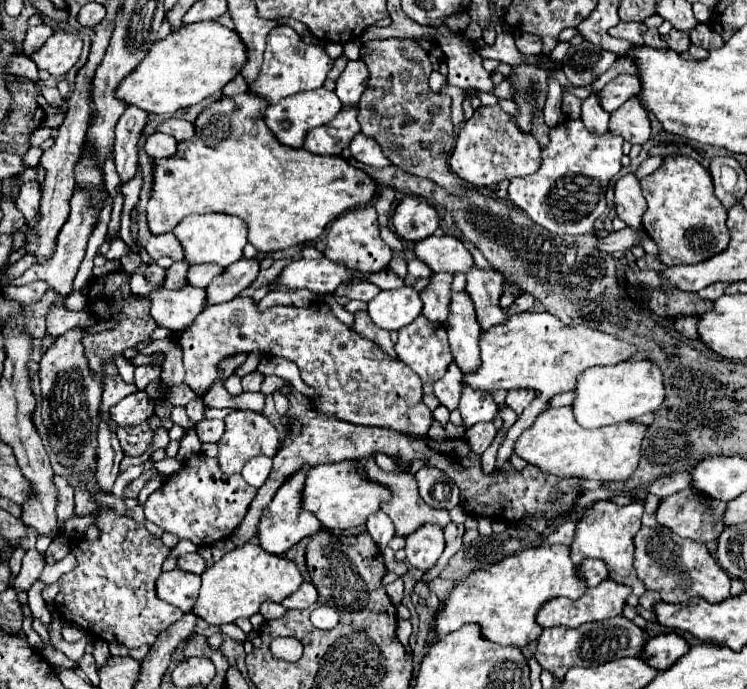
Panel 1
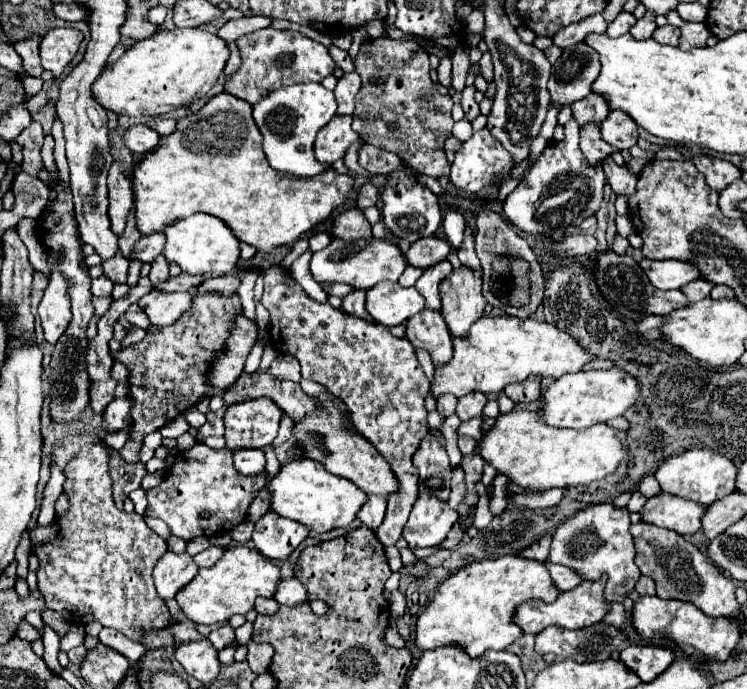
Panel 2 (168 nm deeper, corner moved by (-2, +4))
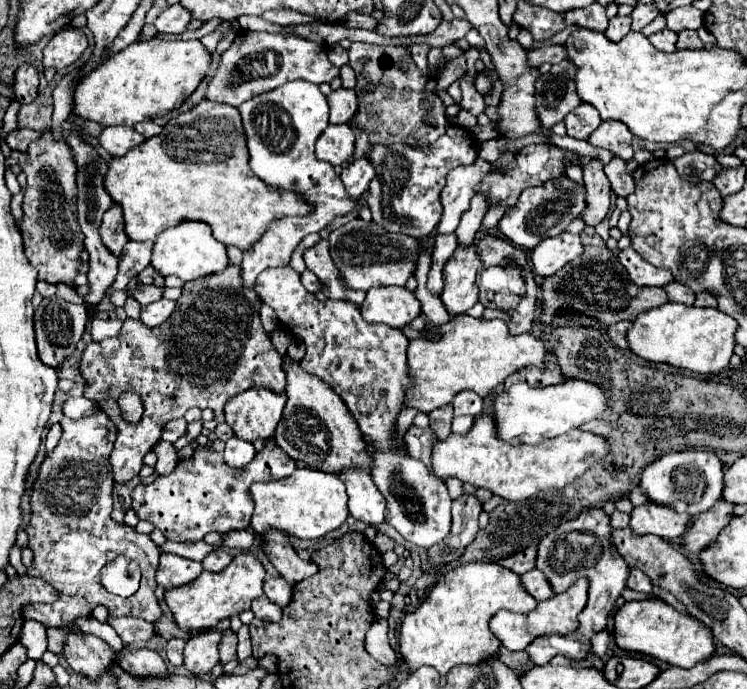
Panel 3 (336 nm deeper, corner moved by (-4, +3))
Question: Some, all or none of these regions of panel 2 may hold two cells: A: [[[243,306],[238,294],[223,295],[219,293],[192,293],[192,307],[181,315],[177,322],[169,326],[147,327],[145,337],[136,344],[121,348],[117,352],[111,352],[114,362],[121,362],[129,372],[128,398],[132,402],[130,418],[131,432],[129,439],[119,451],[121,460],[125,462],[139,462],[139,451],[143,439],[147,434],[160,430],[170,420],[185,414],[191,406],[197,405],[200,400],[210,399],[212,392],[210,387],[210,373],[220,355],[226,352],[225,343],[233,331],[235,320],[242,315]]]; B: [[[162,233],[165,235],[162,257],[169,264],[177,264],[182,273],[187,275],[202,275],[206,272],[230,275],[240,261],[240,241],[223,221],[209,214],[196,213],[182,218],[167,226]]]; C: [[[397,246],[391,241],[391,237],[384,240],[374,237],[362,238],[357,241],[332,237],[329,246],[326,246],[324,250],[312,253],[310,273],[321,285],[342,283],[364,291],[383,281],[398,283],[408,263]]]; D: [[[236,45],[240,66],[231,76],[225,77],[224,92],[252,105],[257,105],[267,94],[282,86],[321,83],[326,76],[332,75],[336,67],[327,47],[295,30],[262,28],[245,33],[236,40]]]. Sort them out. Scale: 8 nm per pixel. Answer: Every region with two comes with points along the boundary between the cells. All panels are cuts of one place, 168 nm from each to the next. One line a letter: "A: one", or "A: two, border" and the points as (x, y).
A: one
B: one
C: one
D: one

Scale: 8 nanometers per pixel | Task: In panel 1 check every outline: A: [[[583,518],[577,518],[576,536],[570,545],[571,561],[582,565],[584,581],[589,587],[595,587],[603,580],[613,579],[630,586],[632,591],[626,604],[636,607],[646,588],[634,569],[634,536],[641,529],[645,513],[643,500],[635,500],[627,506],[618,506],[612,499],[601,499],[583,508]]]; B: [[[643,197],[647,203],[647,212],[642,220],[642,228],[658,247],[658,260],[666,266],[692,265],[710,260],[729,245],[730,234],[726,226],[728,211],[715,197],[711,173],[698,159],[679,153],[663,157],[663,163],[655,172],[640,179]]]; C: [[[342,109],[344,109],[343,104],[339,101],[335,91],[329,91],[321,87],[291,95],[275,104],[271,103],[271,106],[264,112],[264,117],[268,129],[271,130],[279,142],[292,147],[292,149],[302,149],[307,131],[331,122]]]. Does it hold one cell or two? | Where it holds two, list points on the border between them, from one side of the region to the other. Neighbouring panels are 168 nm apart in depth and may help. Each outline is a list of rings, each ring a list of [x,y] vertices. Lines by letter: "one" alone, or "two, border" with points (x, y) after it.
A: two, border (582, 564), (587, 557), (599, 558), (606, 564), (610, 578)
B: one
C: one

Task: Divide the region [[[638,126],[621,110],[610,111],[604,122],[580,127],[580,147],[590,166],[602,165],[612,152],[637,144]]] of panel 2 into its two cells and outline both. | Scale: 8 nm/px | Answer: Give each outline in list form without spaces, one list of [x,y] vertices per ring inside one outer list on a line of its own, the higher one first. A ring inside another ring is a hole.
[[[621,110],[610,111],[604,122],[600,124],[601,138],[613,146],[614,150],[629,150],[637,144],[638,126]]]
[[[593,123],[580,127],[580,147],[587,162],[594,167],[602,165],[602,162],[610,158],[610,154],[615,151],[613,146],[601,138],[600,125]]]

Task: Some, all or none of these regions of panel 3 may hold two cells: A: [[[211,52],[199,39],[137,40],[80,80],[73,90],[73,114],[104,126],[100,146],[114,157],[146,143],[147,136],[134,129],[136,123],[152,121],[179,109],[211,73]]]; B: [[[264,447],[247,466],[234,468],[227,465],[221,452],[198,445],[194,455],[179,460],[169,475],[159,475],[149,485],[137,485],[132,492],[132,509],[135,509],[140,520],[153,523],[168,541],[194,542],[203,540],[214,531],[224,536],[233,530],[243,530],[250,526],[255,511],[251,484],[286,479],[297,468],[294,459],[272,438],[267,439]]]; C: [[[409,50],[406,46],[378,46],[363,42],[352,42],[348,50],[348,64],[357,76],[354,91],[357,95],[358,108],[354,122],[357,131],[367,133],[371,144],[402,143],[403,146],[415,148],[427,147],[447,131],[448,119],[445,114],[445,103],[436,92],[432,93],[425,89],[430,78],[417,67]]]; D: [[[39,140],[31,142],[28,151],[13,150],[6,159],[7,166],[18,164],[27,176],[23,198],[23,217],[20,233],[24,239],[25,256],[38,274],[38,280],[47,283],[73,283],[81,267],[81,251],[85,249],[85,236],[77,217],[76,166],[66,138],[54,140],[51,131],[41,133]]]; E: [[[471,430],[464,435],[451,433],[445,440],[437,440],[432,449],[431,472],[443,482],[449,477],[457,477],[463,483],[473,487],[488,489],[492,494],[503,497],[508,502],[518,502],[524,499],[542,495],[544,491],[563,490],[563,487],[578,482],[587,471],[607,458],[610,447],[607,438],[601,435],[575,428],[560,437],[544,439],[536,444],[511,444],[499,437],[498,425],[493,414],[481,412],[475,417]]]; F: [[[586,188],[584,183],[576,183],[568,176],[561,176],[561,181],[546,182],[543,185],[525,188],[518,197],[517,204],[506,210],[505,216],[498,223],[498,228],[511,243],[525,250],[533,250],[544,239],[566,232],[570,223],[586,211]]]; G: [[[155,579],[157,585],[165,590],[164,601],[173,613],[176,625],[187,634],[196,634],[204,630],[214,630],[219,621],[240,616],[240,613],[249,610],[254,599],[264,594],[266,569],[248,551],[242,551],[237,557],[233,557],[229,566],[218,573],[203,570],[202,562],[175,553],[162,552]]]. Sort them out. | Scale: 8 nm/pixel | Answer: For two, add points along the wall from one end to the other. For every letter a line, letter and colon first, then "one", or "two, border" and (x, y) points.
A: two, border (104, 127), (118, 124), (126, 124), (133, 127)
B: one
C: one
D: one
E: one
F: one
G: two, border (204, 570), (191, 582), (165, 590)

